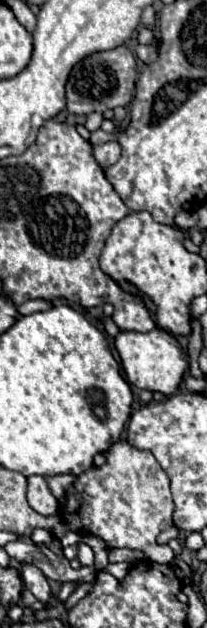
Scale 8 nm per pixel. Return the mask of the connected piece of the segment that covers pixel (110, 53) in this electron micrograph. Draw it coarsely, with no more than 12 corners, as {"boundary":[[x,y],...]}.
{"boundary":[[126,46],[80,60],[66,108],[88,116],[134,98],[136,58]]}

